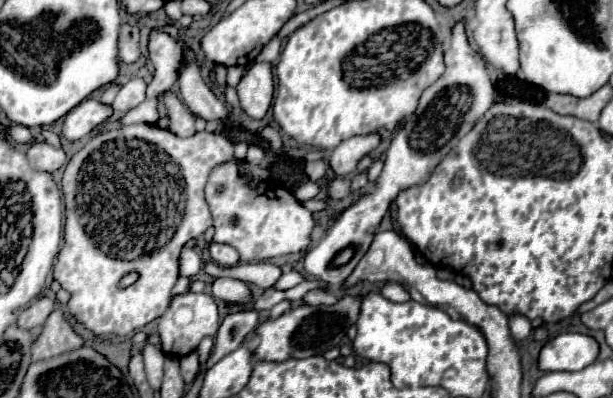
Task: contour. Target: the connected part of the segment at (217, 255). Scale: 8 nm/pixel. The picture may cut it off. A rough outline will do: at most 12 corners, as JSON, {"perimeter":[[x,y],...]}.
{"perimeter":[[210,243],[210,257],[224,267],[240,263],[232,245]]}

